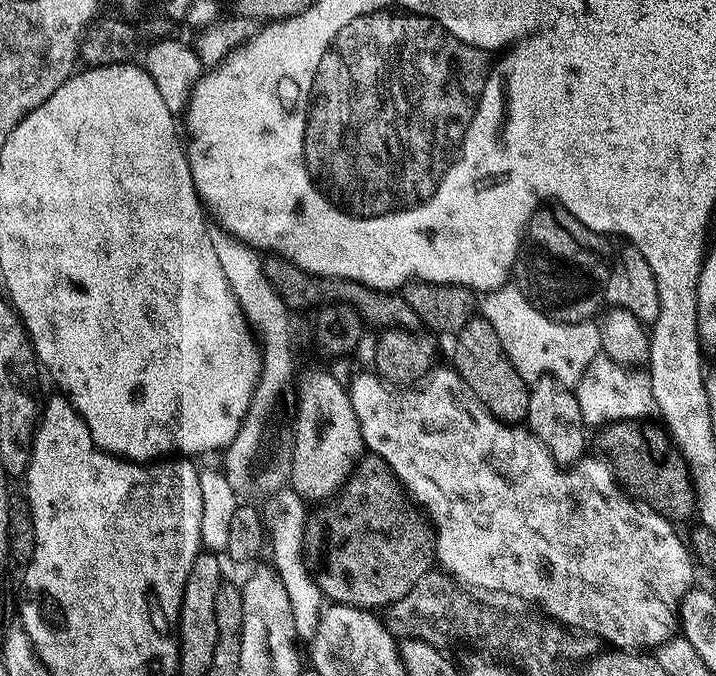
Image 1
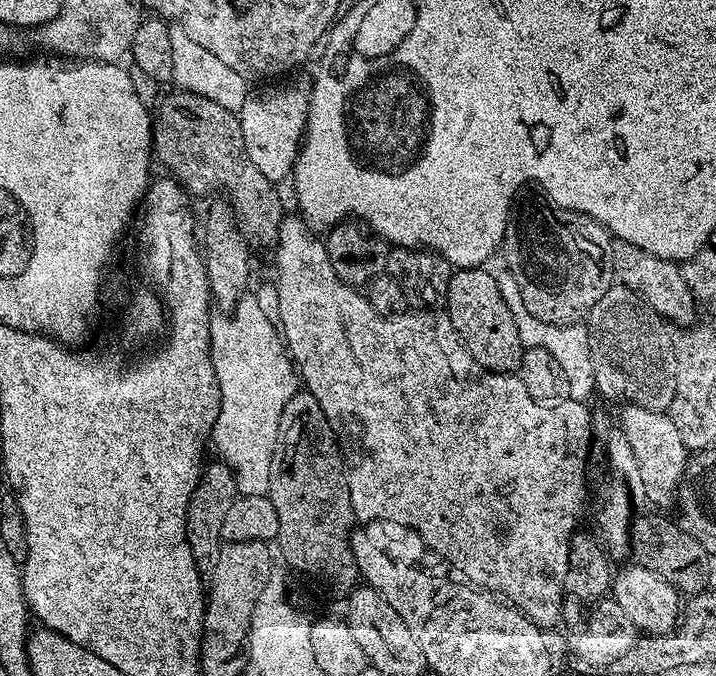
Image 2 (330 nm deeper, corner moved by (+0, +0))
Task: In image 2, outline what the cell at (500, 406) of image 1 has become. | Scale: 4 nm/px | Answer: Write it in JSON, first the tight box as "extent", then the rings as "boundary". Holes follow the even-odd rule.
{"extent":[446,267,524,373],"boundary":[[[487,267],[461,268],[453,271],[446,311],[454,330],[466,346],[470,358],[491,372],[519,373],[522,366],[524,343],[518,338],[518,326],[514,326],[514,314],[498,290],[495,275]]]}

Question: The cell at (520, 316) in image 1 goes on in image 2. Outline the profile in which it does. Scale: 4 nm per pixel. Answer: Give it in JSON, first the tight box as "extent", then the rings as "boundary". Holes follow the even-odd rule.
{"extent":[495,270,596,402],"boundary":[[[500,270],[495,273],[496,281],[498,282],[498,290],[502,290],[502,298],[506,302],[506,306],[510,306],[510,314],[514,314],[514,326],[518,326],[518,338],[522,338],[525,348],[541,348],[549,354],[554,354],[554,359],[562,366],[562,371],[566,374],[566,382],[570,382],[570,397],[581,402],[591,401],[591,396],[596,392],[596,383],[594,382],[594,362],[590,362],[590,338],[588,337],[587,327],[583,323],[579,324],[547,324],[538,318],[534,318],[534,314],[530,314],[530,310],[526,310],[526,302],[522,302],[522,289],[518,287],[518,281],[514,279],[514,274],[510,274],[507,270]]]}

